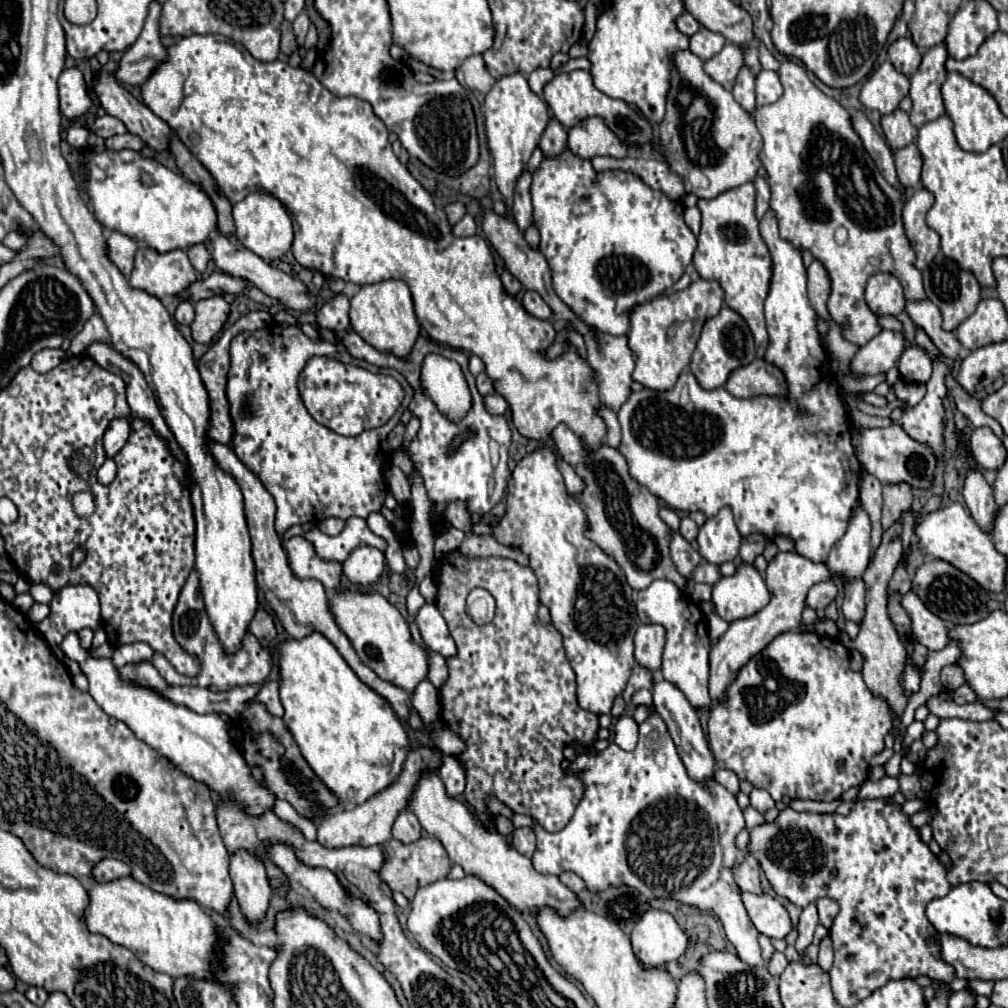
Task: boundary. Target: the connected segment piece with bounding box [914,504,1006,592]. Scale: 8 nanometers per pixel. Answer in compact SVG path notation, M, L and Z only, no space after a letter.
M950 504L946 508L938 508L926 514L918 522L914 534L918 538L918 548L924 556L932 556L960 568L964 574L972 576L972 580L976 580L984 590L990 592L1004 590L1006 558L994 548L992 538L976 526L976 522L962 504Z

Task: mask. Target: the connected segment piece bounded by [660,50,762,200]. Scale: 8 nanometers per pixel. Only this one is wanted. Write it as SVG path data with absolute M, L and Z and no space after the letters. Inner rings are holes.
M690 50L676 54L676 72L672 74L672 92L668 92L668 120L660 124L660 140L662 140L662 150L666 154L666 162L676 174L688 178L688 172L692 168L700 168L710 180L708 188L694 188L690 182L686 182L686 190L700 198L712 200L726 190L738 188L754 180L756 170L760 168L758 154L762 146L762 136L756 130L752 114L744 112L744 108L736 104L732 92L716 84L704 72L702 66L704 62L698 56L694 56ZM684 88L690 88L694 94L704 96L708 100L712 122L686 122L684 120L684 110L678 104L678 94Z

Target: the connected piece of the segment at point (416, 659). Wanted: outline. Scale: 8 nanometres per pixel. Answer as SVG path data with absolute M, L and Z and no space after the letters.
M338 590L330 596L330 612L348 636L360 660L372 668L382 680L388 680L408 692L428 674L426 652L412 640L410 630L402 614L394 604L390 604L378 592L360 592L360 590Z

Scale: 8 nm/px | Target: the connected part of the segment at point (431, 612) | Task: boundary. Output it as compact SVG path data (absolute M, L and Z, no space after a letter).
M424 604L418 610L416 622L418 622L418 628L420 628L422 640L430 650L442 654L444 658L456 654L456 646L454 646L454 640L448 632L446 620L434 604Z

